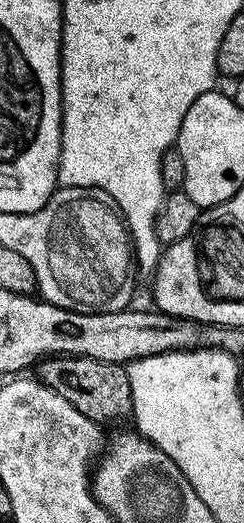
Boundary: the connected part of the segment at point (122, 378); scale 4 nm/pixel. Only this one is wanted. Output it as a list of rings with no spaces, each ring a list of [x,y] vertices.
[[[60,357],[43,361],[37,370],[37,377],[45,386],[64,396],[64,400],[68,400],[76,412],[92,423],[118,422],[121,418],[129,419],[134,413],[132,384],[125,365],[97,362],[91,358]]]

